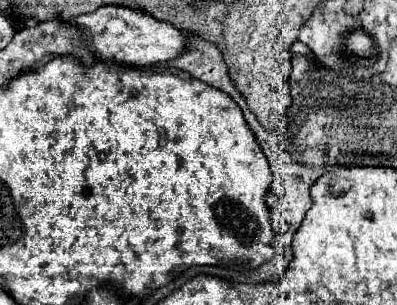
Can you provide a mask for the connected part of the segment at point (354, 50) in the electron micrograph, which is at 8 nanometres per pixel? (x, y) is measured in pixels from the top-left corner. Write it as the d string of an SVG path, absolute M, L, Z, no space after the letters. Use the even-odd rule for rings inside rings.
M355 32L347 38L345 42L345 48L349 54L353 56L359 56L359 58L373 58L375 56L375 46L371 42L371 38L363 32Z

